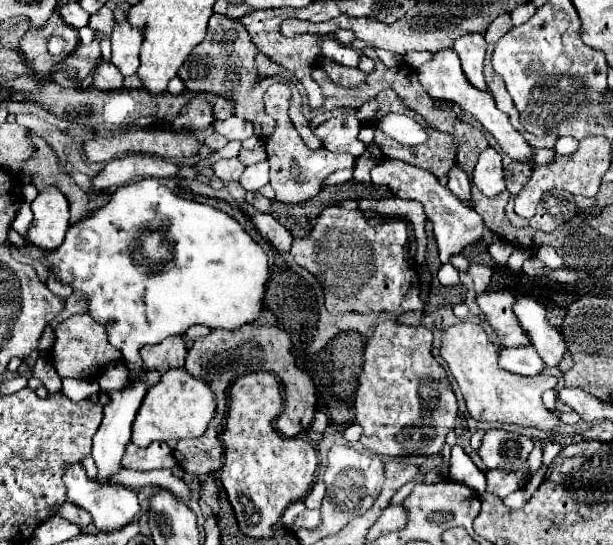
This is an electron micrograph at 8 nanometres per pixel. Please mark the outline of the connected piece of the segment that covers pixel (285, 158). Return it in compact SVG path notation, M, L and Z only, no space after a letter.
M273 84L265 92L265 112L277 120L277 128L273 136L265 140L267 144L267 154L269 154L269 164L271 164L271 186L277 192L275 200L285 202L285 204L299 204L305 202L321 192L323 180L343 168L353 168L355 166L355 156L349 154L333 154L327 148L319 150L309 150L303 140L299 138L297 130L293 128L289 120L289 104L291 104L291 88L287 84Z

